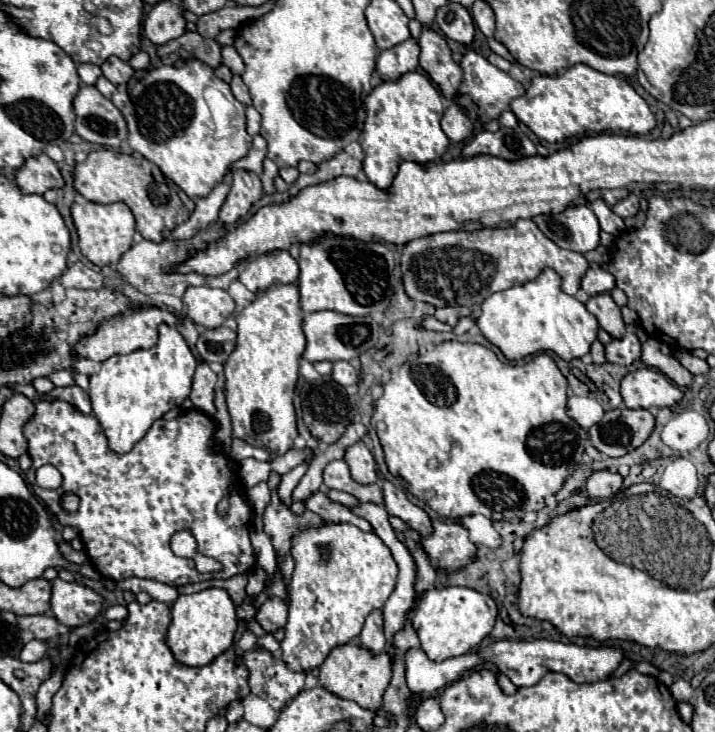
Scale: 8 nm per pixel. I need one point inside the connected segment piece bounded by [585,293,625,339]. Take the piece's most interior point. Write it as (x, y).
(602, 306)

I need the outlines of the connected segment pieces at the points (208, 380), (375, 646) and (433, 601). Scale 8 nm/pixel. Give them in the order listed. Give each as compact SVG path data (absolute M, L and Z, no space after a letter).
M199 361L193 375L193 387L191 387L189 399L193 401L199 413L205 413L209 417L215 415L215 405L213 405L215 381L217 381L217 375L211 371L211 367L205 361Z
M375 609L363 625L363 631L359 635L359 643L373 653L381 653L385 649L385 637L383 637L383 611Z
M445 587L445 589L429 589L423 593L419 601L417 613L413 617L413 629L419 635L421 649L427 653L431 661L445 661L451 657L459 657L479 647L479 643L491 633L497 617L495 601L467 587Z

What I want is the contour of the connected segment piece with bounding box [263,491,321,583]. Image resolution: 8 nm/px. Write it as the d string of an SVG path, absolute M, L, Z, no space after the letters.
M276 491L271 493L271 505L267 507L265 515L263 515L263 525L265 525L265 533L271 537L271 543L275 547L277 553L283 555L283 575L285 575L285 583L287 577L291 577L291 555L289 555L289 539L303 527L307 525L319 525L321 517L315 513L303 513L301 517L295 517L287 507L283 507L279 503L279 497Z

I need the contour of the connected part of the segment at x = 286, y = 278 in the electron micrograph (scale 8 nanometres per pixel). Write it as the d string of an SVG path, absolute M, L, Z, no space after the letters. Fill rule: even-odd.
M287 251L261 255L247 263L245 271L237 277L249 291L259 293L273 285L289 285L299 279L299 265Z

